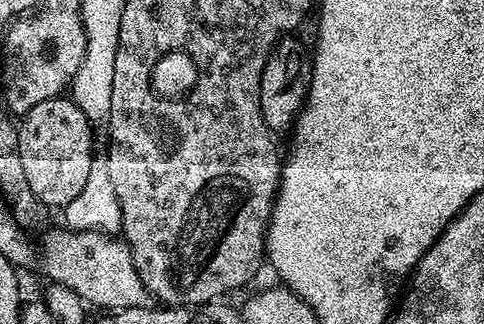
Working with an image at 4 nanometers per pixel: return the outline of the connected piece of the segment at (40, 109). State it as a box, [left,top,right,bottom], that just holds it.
[19,96,93,208]

